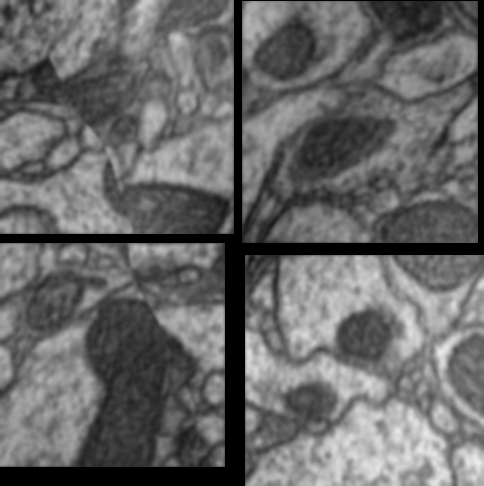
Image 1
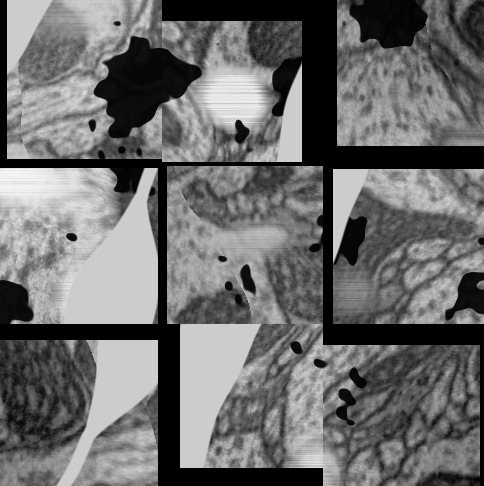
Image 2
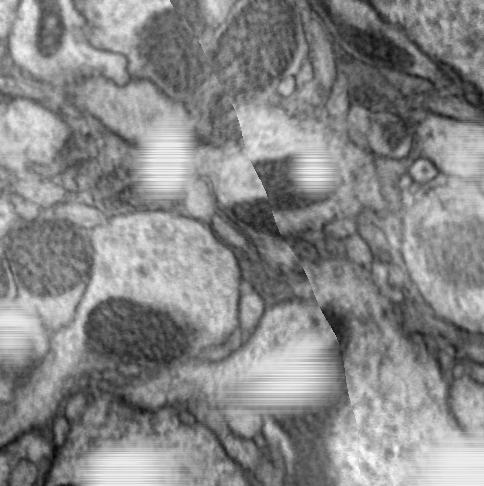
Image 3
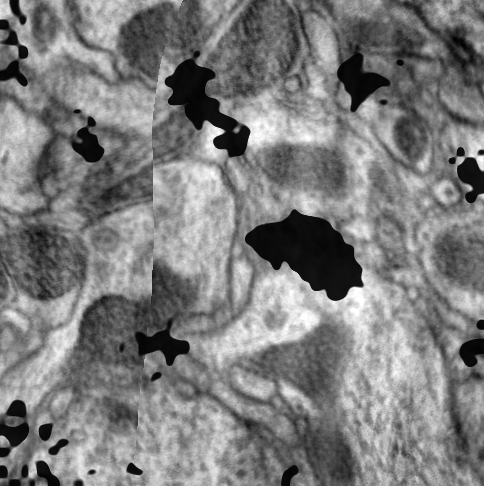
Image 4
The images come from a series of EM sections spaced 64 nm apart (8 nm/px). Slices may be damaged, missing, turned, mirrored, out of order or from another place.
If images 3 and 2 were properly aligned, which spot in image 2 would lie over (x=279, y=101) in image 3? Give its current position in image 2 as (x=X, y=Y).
(x=3, y=448)

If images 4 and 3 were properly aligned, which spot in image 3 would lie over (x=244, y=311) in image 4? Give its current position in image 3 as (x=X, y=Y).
(x=252, y=338)

